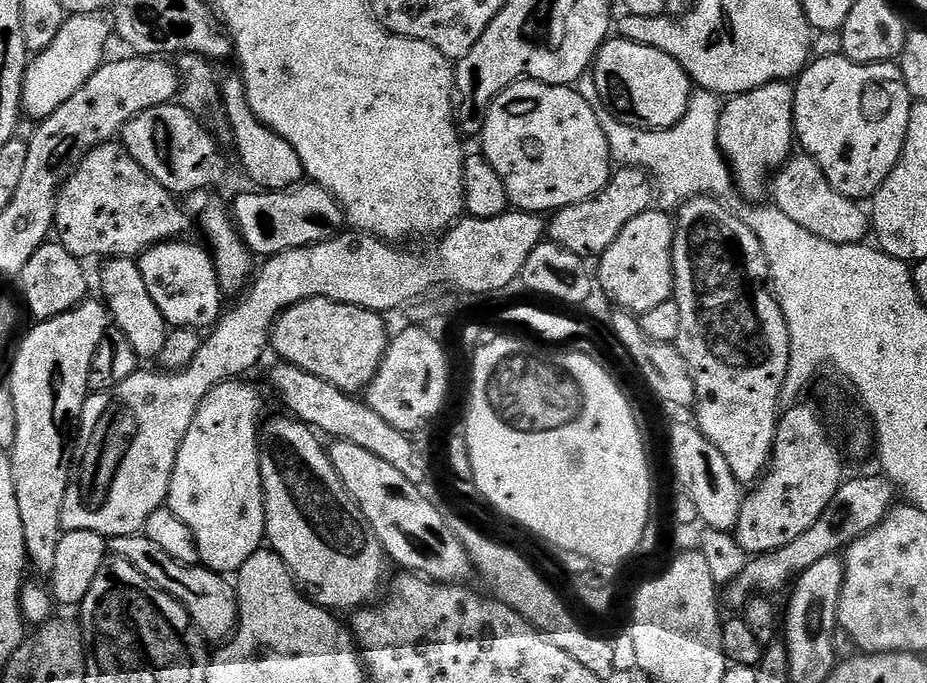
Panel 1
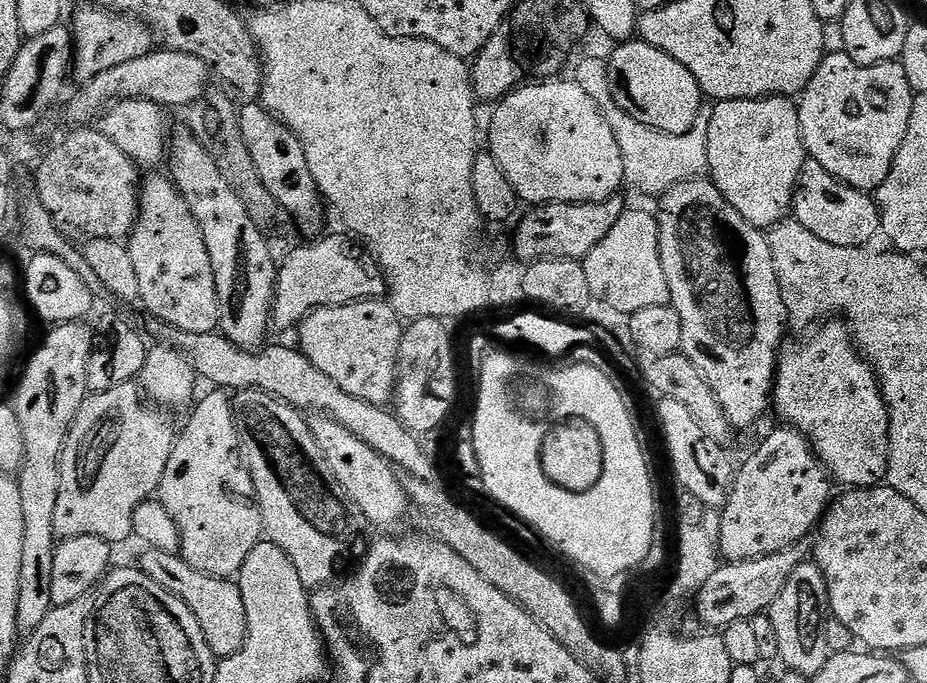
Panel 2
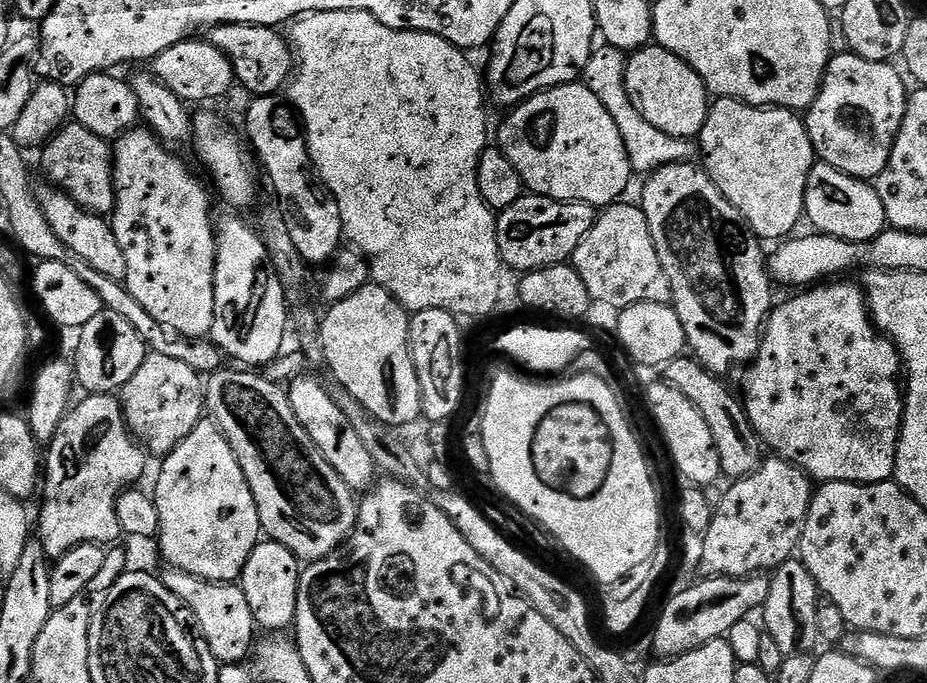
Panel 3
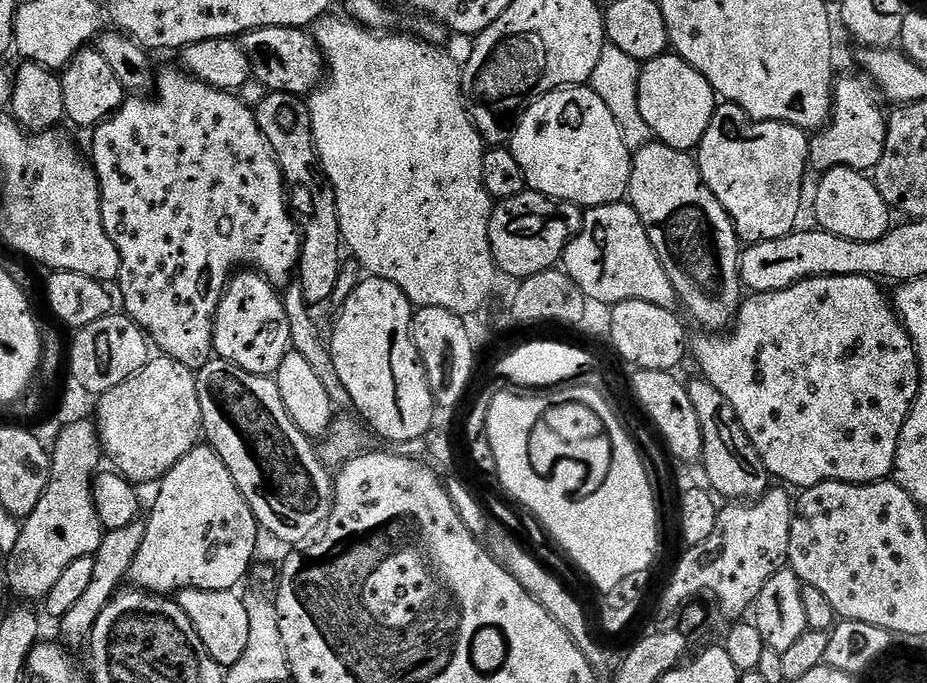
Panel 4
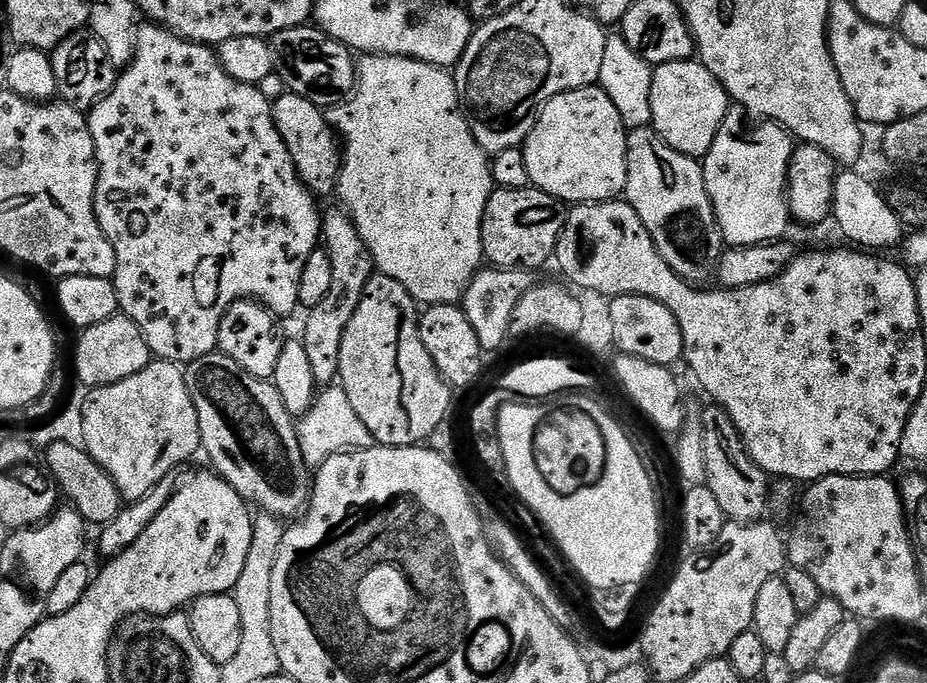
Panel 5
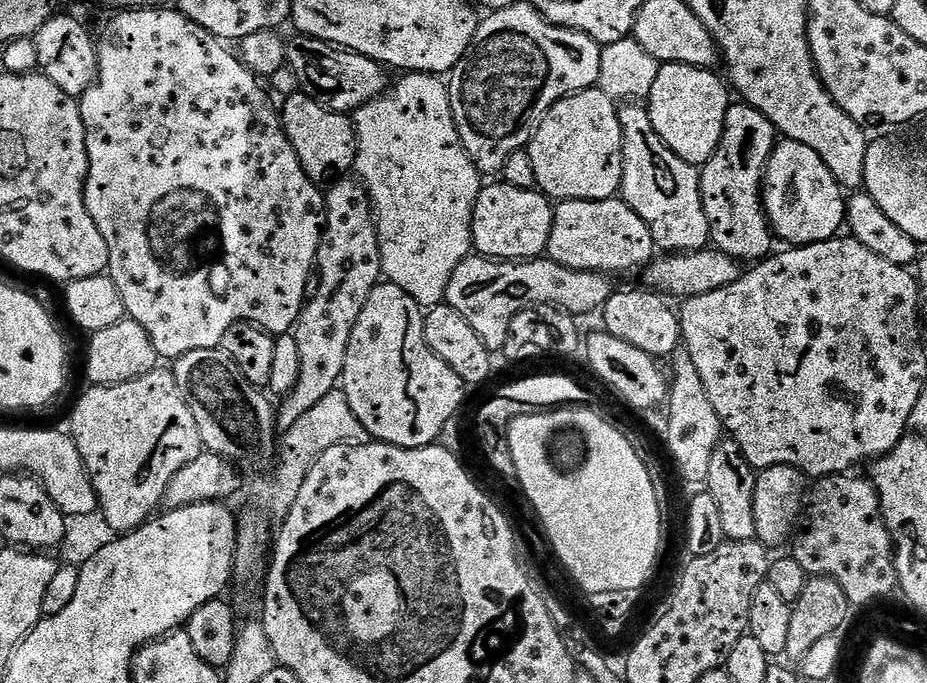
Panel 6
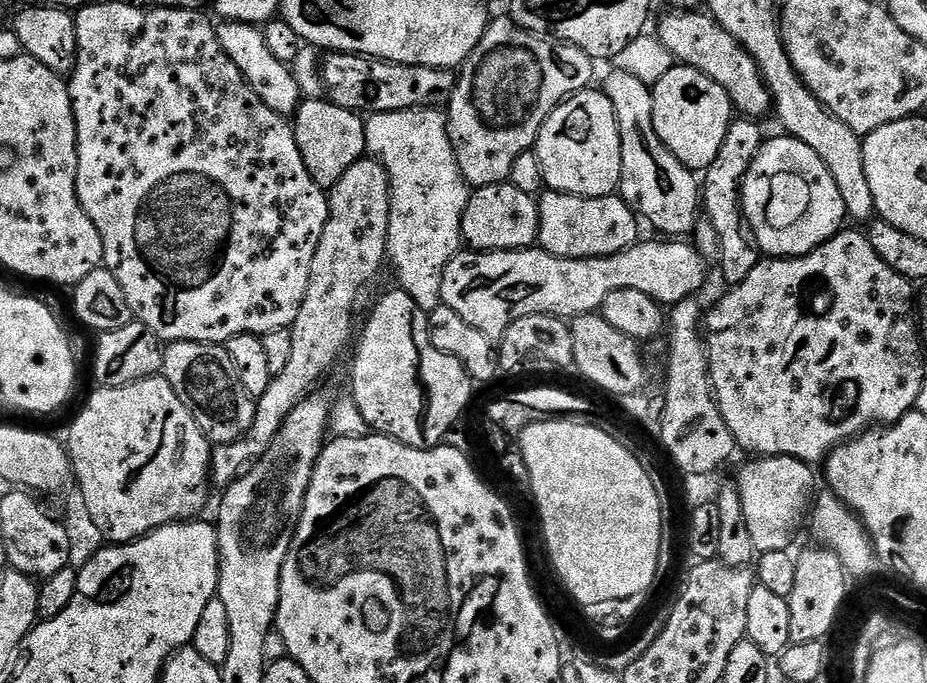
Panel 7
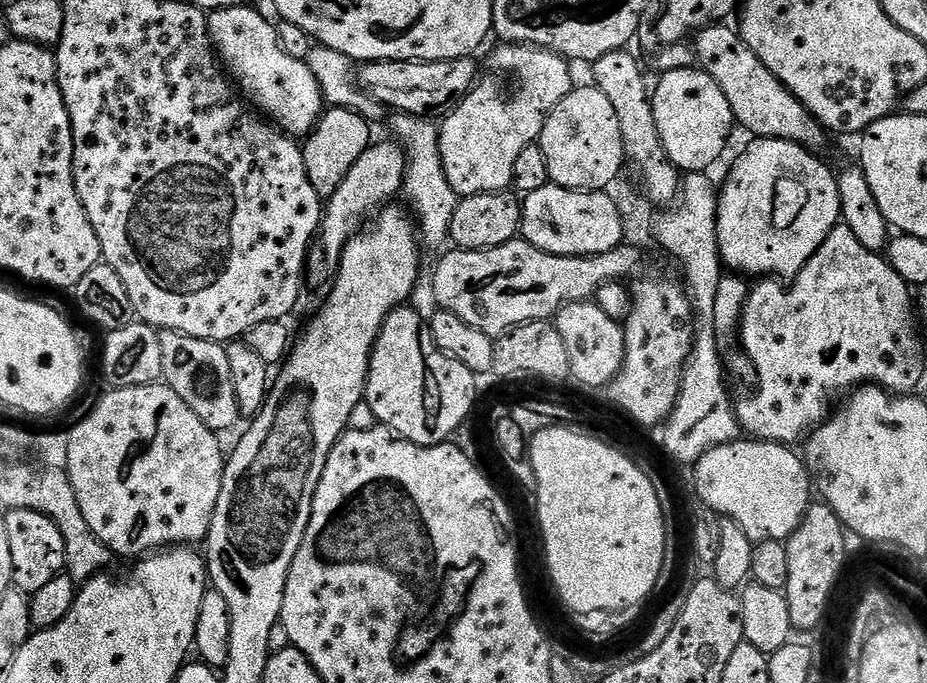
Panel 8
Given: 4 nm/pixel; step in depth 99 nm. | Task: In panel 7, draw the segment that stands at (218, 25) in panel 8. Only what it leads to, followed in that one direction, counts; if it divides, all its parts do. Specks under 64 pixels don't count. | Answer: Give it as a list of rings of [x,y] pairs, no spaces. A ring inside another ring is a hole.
[[[229,20],[216,28],[216,37],[222,50],[226,50],[226,54],[234,62],[234,66],[242,70],[254,94],[258,94],[258,98],[262,98],[262,102],[266,102],[266,106],[270,106],[270,110],[274,110],[279,116],[291,117],[302,103],[300,87],[291,67],[278,62],[278,58],[270,54],[269,47],[264,41],[263,31],[255,24],[239,24]]]

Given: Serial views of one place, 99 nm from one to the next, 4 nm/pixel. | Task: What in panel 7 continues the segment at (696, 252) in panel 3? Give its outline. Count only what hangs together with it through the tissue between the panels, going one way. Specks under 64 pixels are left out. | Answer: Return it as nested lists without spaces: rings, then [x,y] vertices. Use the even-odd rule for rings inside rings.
[[[612,70],[602,84],[602,91],[606,94],[606,98],[610,98],[610,106],[614,106],[614,118],[618,118],[618,134],[622,138],[622,174],[619,195],[628,203],[637,217],[644,219],[645,216],[660,231],[657,233],[668,238],[687,237],[687,232],[689,235],[693,231],[698,213],[702,208],[702,188],[692,169],[678,162],[678,158],[674,158],[674,154],[664,145],[662,138],[658,138],[654,130],[654,98],[650,85],[641,82],[639,78],[634,78],[634,74]]]

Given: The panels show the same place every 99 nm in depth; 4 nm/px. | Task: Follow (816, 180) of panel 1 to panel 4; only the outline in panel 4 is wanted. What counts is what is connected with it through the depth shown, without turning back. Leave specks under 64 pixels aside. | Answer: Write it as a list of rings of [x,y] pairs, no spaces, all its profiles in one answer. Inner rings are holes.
[[[831,168],[819,178],[816,220],[823,231],[838,234],[838,238],[850,238],[854,242],[874,242],[889,232],[893,213],[875,183],[865,173],[855,168]]]

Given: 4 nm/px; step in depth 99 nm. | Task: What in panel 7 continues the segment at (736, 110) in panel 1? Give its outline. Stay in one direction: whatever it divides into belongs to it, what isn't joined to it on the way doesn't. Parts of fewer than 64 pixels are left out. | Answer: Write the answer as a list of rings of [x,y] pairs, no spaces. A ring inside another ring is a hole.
[[[752,118],[733,119],[732,125],[726,130],[726,142],[722,142],[722,150],[718,150],[718,158],[714,158],[714,162],[702,176],[702,212],[718,234],[718,265],[720,264],[720,272],[724,275],[725,285],[728,286],[741,284],[750,274],[750,270],[754,270],[754,266],[758,266],[762,259],[761,253],[746,231],[740,210],[740,185],[744,183],[746,170],[762,143],[760,128],[756,124],[759,123]]]

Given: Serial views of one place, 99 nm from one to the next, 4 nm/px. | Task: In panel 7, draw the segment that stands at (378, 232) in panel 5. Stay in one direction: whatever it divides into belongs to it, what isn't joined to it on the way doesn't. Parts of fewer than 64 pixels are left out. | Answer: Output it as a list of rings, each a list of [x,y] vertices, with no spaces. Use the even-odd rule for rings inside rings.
[[[411,108],[401,112],[378,112],[367,117],[364,129],[366,130],[367,151],[380,161],[380,165],[386,170],[386,174],[390,178],[390,226],[388,227],[387,263],[390,268],[392,264],[392,272],[396,275],[397,282],[400,283],[397,284],[399,291],[410,294],[410,298],[414,298],[414,302],[418,302],[422,311],[432,312],[442,303],[442,274],[446,270],[446,266],[462,248],[460,227],[462,226],[462,214],[466,210],[470,195],[470,185],[465,182],[464,176],[460,172],[454,148],[448,137],[448,117],[440,108]]]

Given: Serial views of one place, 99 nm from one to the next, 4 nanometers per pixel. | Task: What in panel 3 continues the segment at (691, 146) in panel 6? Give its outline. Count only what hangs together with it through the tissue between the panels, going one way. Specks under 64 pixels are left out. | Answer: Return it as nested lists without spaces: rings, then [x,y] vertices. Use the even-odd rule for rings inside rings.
[[[659,46],[641,48],[631,53],[627,61],[624,71],[626,91],[642,118],[646,118],[650,126],[662,130],[662,134],[683,140],[699,137],[710,107],[708,87],[699,74],[686,62],[682,62],[682,58]]]

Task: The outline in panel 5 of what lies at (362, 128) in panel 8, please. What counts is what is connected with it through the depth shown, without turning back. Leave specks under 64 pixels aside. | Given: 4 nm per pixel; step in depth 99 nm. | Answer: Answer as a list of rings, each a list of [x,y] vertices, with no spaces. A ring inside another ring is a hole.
[[[285,91],[282,98],[272,101],[272,113],[278,134],[282,134],[290,150],[290,158],[301,182],[320,198],[327,192],[335,193],[340,179],[342,144],[332,125],[328,123],[325,109],[298,94]]]

